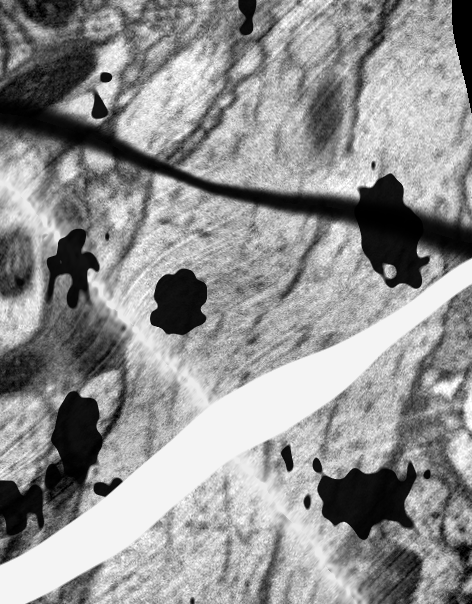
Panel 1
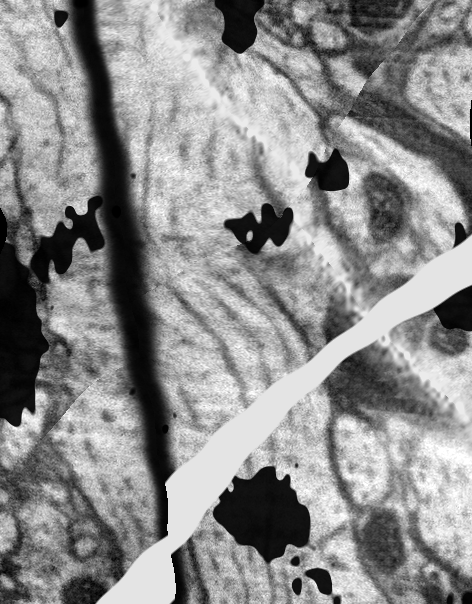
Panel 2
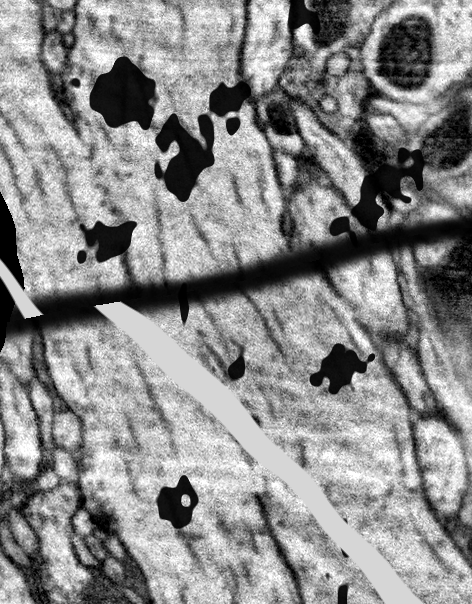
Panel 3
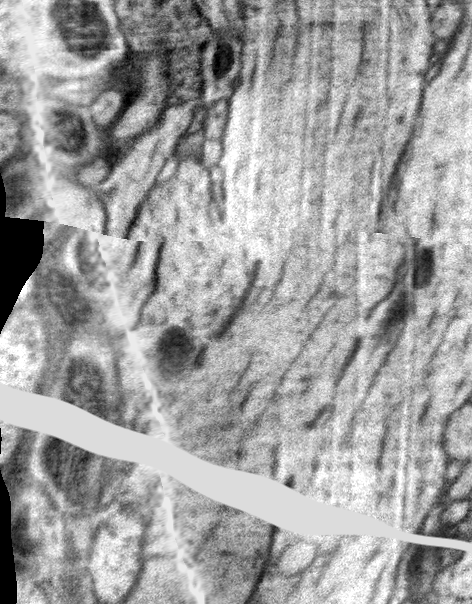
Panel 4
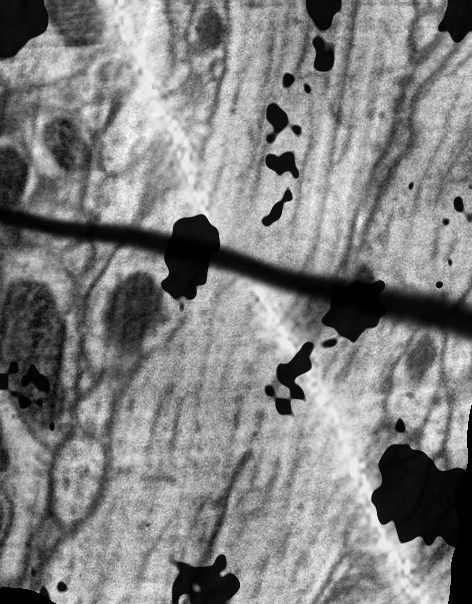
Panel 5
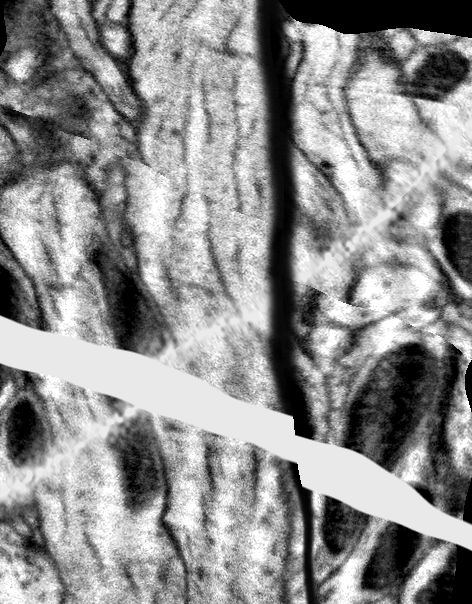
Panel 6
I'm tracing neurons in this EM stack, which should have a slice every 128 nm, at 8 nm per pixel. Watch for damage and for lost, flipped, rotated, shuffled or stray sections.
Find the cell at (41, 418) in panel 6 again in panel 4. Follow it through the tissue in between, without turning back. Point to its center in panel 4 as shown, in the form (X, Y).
(463, 438)

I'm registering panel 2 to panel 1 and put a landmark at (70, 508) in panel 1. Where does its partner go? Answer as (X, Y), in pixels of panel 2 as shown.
(371, 555)

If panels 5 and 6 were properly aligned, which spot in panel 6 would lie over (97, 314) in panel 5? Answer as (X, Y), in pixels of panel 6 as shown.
(309, 394)

